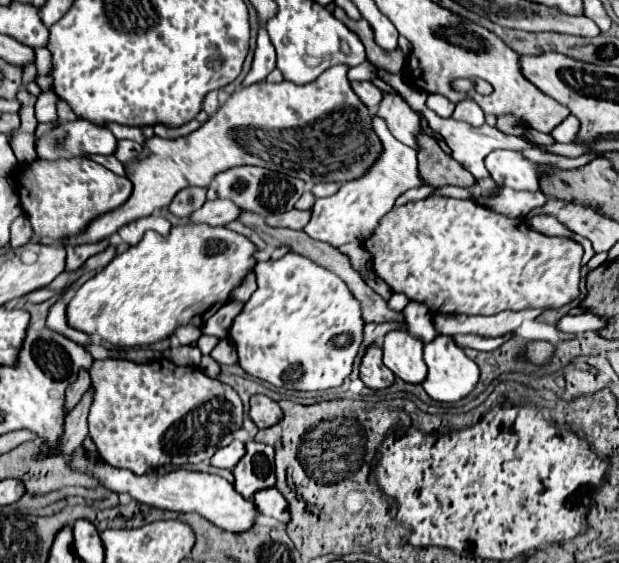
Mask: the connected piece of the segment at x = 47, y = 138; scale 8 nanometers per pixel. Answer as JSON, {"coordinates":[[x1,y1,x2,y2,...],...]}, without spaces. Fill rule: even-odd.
{"coordinates":[[87,120,59,122,53,130,35,140,37,158,85,158,91,154,113,154,117,140,109,128,95,126]]}

